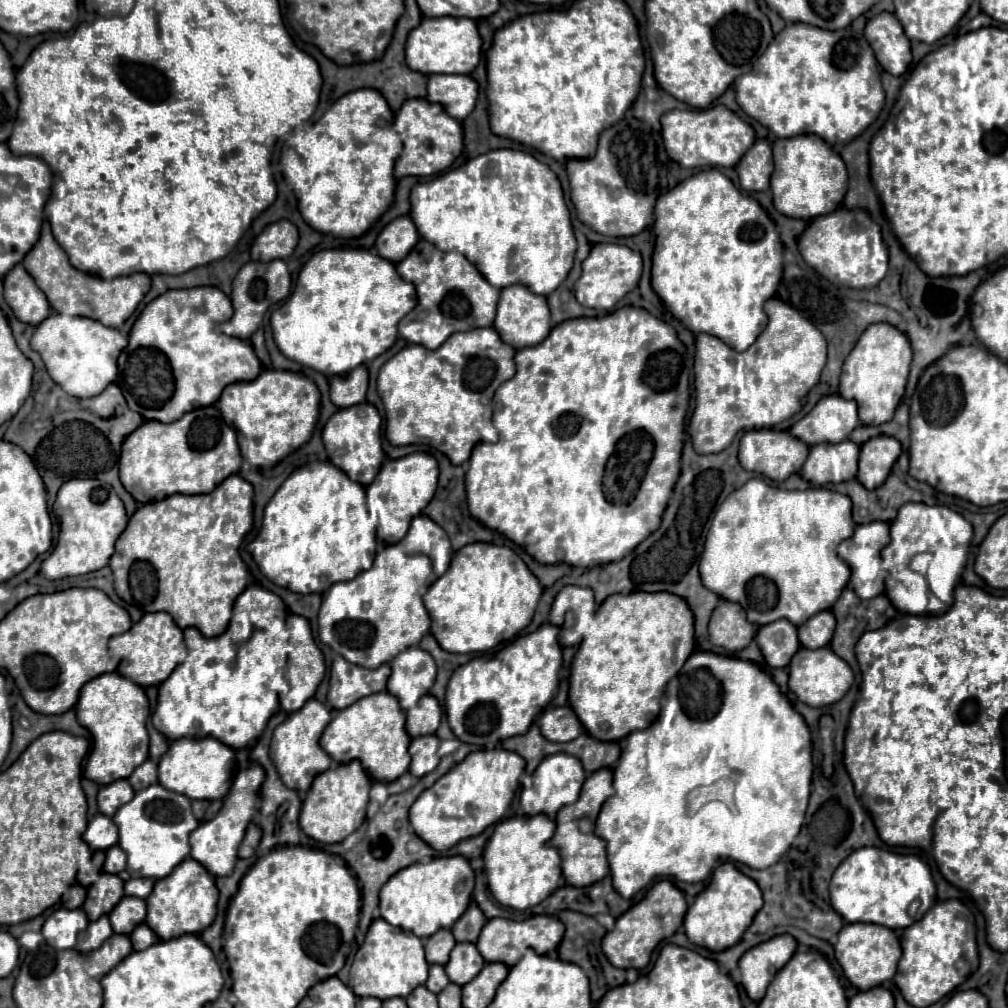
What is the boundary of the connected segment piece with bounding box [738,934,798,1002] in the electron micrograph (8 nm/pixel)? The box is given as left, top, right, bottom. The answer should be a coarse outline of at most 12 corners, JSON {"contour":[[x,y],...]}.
{"contour":[[784,934],[740,958],[750,1000],[764,998],[770,980],[792,958],[796,940]]}

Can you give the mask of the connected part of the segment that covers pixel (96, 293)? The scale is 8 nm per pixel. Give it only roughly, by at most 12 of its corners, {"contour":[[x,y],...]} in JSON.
{"contour":[[44,222],[26,272],[50,306],[122,326],[150,290],[144,272],[76,270]]}

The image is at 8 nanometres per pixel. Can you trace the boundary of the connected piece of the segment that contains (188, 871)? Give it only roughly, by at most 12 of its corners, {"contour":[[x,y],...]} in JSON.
{"contour":[[194,858],[154,884],[146,924],[160,940],[216,918],[214,876]]}

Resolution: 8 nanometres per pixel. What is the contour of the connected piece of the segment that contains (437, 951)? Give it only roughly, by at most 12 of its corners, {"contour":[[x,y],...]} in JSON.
{"contour":[[450,930],[424,940],[426,962],[446,966],[456,940]]}

